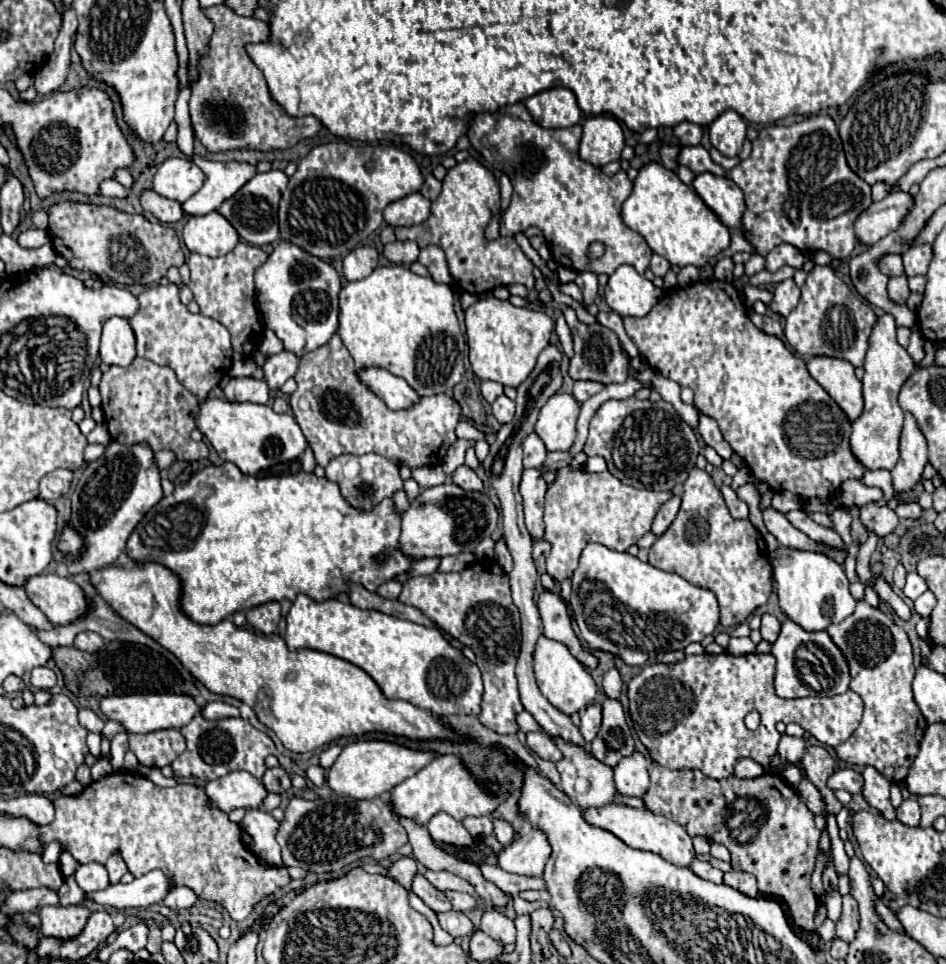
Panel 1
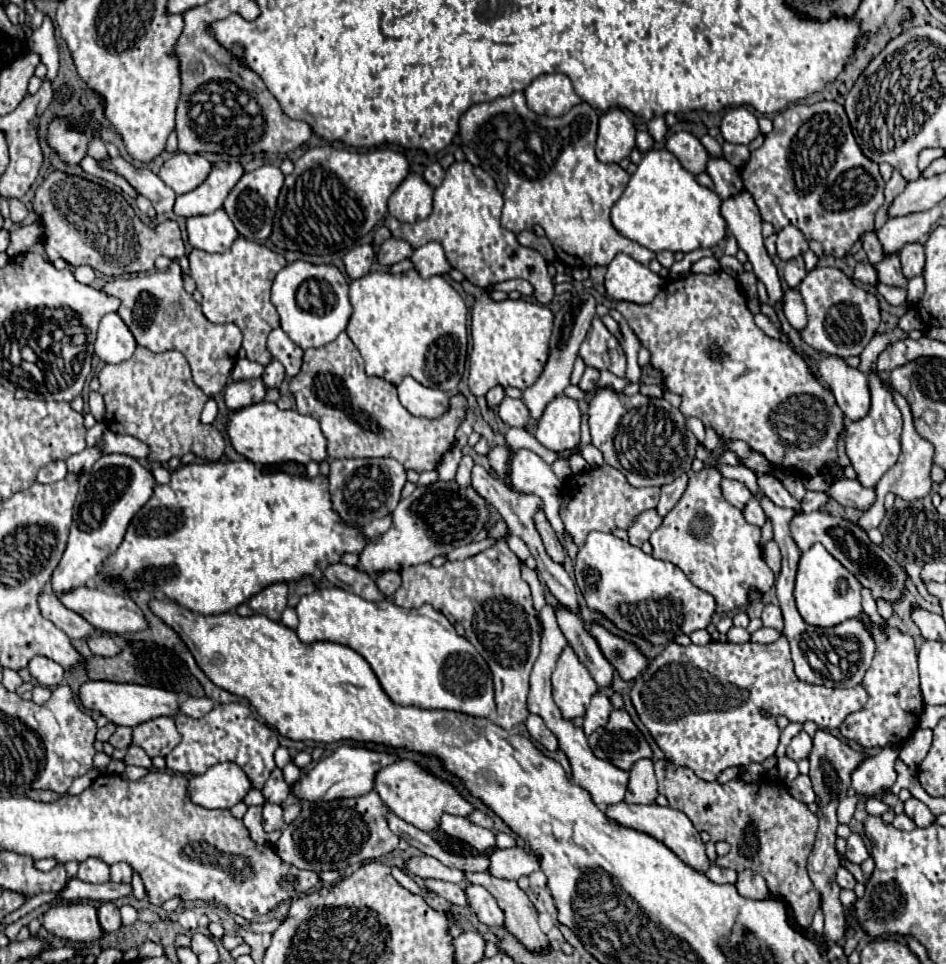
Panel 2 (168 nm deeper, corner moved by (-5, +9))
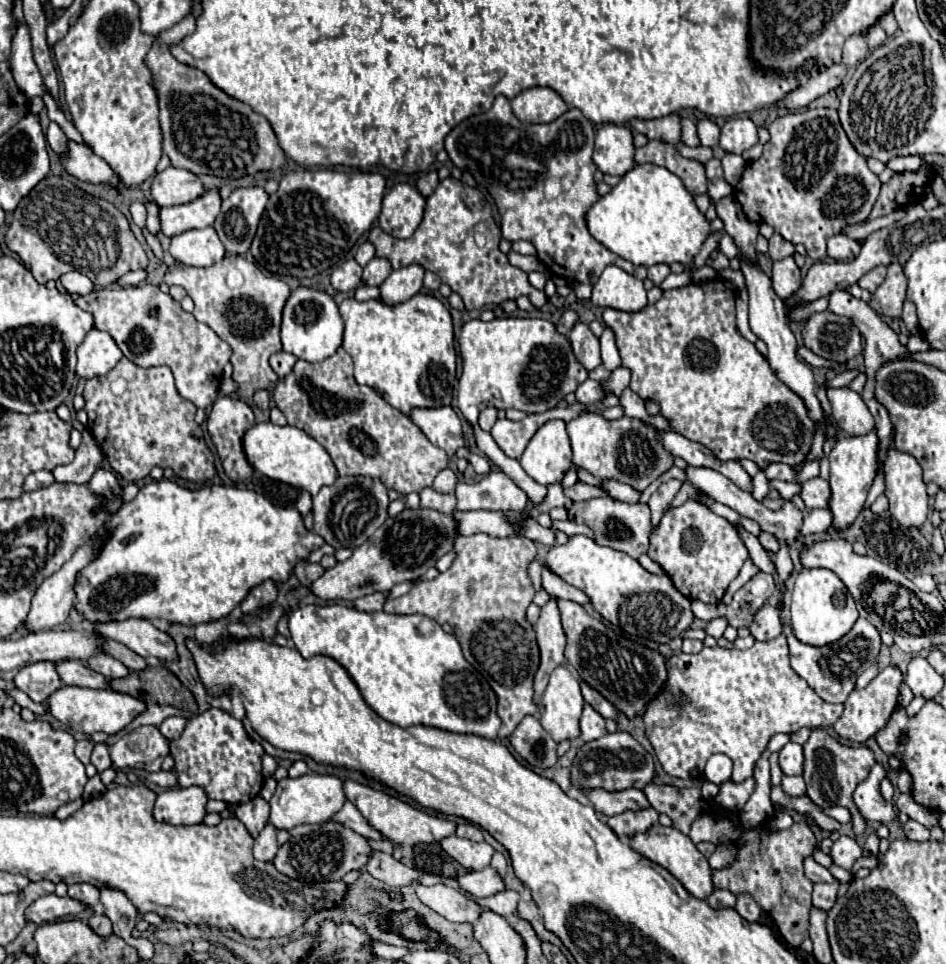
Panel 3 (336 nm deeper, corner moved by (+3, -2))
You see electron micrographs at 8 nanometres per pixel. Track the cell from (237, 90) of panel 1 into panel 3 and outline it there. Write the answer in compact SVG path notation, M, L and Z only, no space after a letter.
M187 15L175 27L159 33L157 41L153 43L151 51L145 57L145 63L153 71L155 81L157 81L163 151L169 155L171 165L187 169L195 175L207 173L207 175L215 175L215 177L243 177L243 175L253 175L257 171L279 169L287 157L285 157L285 151L279 147L279 141L271 129L271 123L261 113L255 113L247 103L227 95L217 85L213 85L211 79L203 71L199 71L197 67L191 67L187 63L179 63L173 57L171 45L177 45L181 39L185 39L193 31L195 31L195 17Z

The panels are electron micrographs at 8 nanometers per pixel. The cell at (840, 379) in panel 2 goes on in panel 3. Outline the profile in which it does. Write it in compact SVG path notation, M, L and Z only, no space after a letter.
M827 387L827 397L833 407L833 419L843 433L865 435L867 431L873 431L875 421L859 393L849 387Z

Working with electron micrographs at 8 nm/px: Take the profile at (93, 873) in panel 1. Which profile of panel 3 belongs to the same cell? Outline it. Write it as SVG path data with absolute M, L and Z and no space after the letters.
M75 883L75 885L69 885L69 897L79 899L89 907L95 907L99 903L99 889L91 883Z

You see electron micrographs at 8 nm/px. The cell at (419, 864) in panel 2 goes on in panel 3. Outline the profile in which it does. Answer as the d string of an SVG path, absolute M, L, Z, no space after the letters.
M373 851L371 859L367 863L367 871L375 879L379 879L391 887L413 885L413 881L417 881L421 877L421 873L415 867L407 867L401 861L393 859L391 855L381 853L381 851Z

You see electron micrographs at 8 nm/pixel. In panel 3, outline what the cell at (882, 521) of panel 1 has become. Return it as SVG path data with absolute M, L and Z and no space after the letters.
M815 477L815 479L809 479L807 483L801 485L801 499L805 501L805 505L809 509L827 509L829 507L829 501L831 501L831 487L829 487L829 481L821 479L821 477Z

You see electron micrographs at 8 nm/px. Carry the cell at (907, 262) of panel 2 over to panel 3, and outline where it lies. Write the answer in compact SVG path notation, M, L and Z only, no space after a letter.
M891 263L885 281L879 285L879 289L873 293L869 305L873 311L887 315L887 317L899 317L901 307L907 293L907 277L903 273L901 263Z

